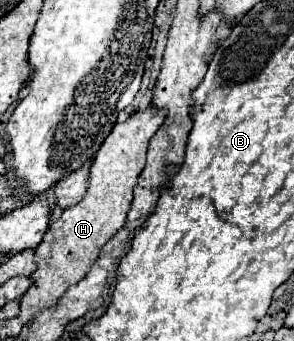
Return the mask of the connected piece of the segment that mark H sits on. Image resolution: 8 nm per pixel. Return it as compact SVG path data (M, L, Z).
M147 108L141 114L131 116L127 122L115 124L109 136L105 138L91 164L85 198L79 204L65 208L61 218L57 222L51 222L41 244L35 248L37 270L29 276L31 286L21 296L18 317L23 322L31 322L37 312L53 308L69 286L81 282L93 266L93 262L99 258L109 238L113 238L113 234L117 234L123 228L127 212L131 208L133 188L145 166L147 144L159 130L163 120L163 110Z

